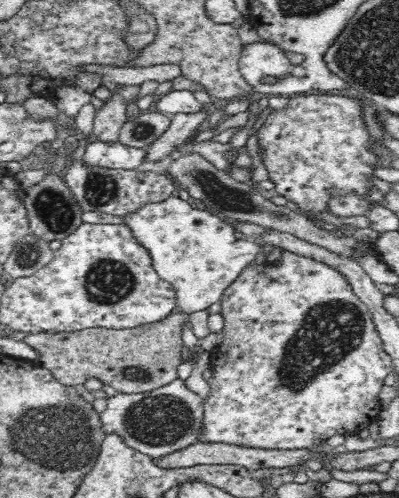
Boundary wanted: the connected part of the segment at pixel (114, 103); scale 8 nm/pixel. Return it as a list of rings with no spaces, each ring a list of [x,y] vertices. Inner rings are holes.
[[[119,84],[119,90],[103,100],[93,120],[93,137],[98,142],[114,142],[119,139],[119,130],[128,120],[125,107],[137,100],[139,86]]]

